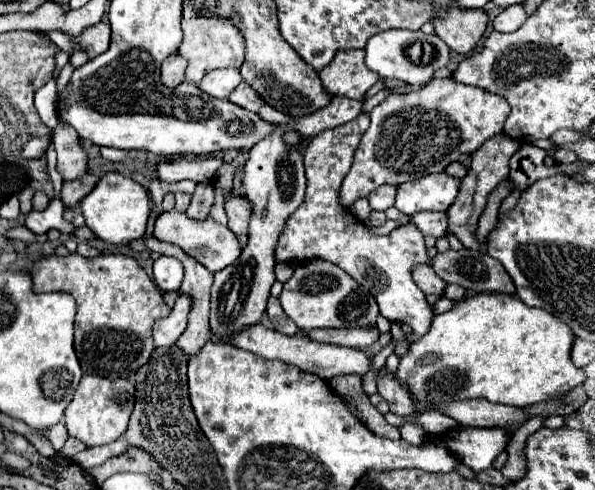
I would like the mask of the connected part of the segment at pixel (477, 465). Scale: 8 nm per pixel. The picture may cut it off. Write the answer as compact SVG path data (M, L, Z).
M458 427L448 437L452 453L472 471L482 473L494 467L494 459L506 451L510 435L504 429L478 429Z

